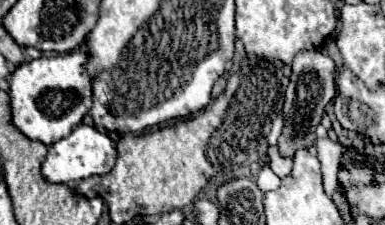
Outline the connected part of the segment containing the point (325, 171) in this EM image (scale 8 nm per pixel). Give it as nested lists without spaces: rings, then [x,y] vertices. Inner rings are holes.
[[[329,137],[315,141],[317,147],[317,159],[321,163],[321,177],[323,177],[323,189],[329,197],[339,189],[337,181],[337,169],[339,169],[339,159],[343,145],[339,141],[331,141]]]

